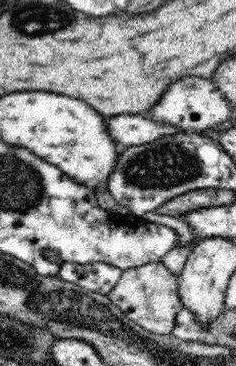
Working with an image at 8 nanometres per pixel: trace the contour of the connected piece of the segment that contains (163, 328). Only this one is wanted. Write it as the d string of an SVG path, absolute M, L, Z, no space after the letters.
M159 261L139 268L130 268L122 273L114 289L107 294L111 302L129 319L143 329L159 335L172 333L177 314L181 312L181 296L177 294L178 278Z

